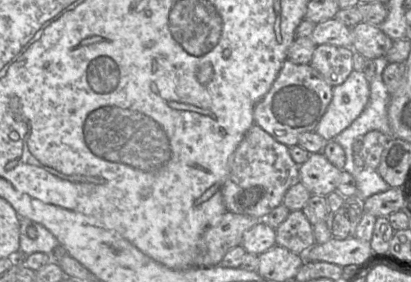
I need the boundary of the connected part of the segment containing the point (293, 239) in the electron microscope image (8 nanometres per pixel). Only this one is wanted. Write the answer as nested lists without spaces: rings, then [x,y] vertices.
[[[302,210],[291,211],[276,229],[276,245],[301,254],[315,244],[313,225]]]

